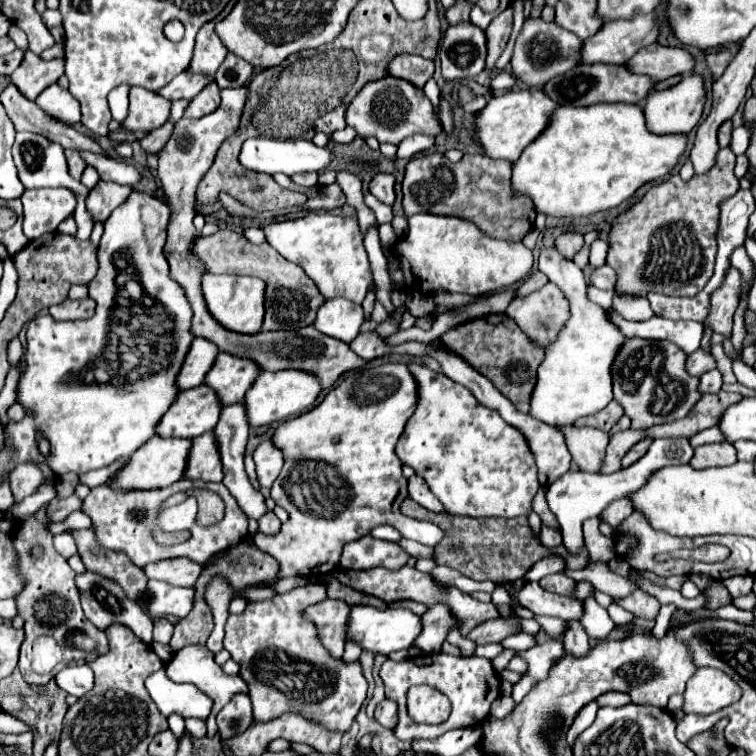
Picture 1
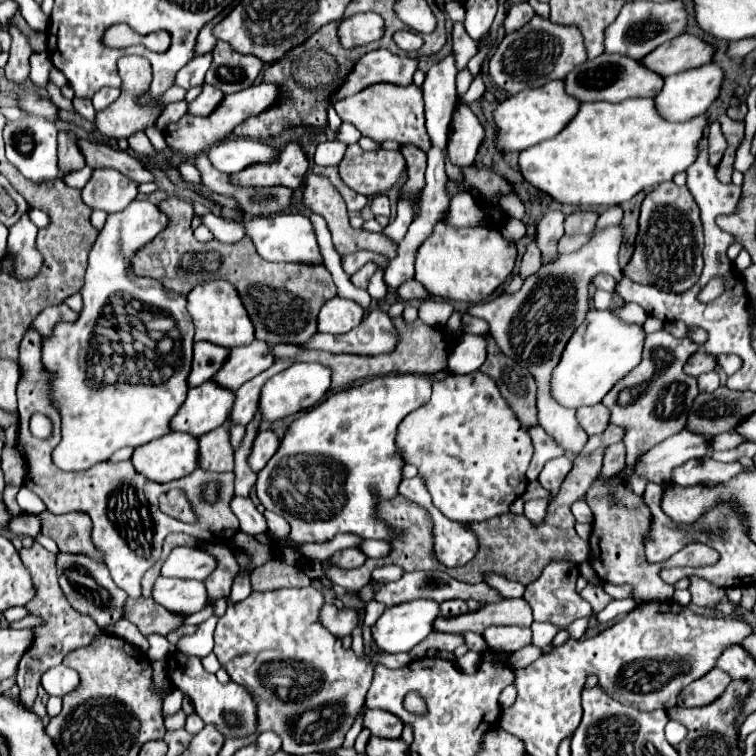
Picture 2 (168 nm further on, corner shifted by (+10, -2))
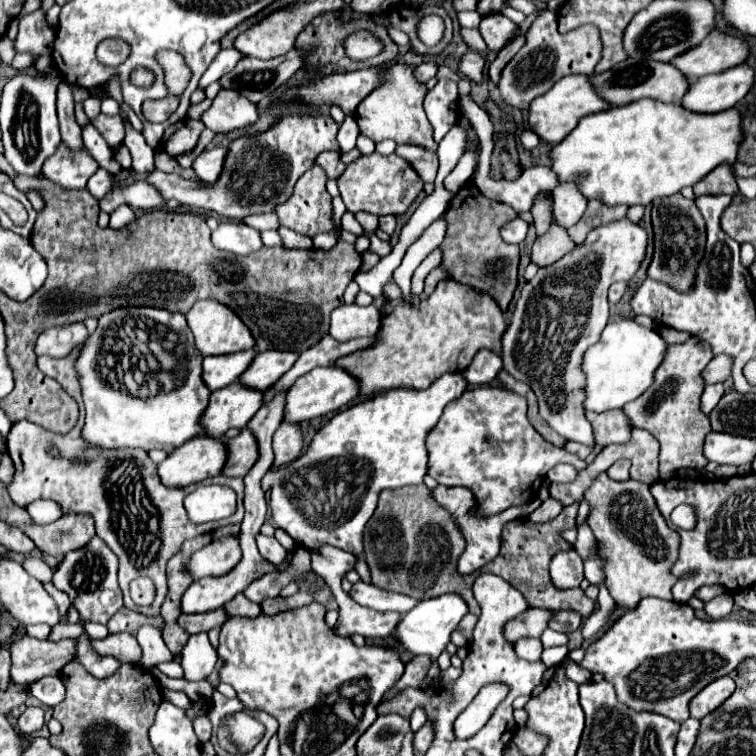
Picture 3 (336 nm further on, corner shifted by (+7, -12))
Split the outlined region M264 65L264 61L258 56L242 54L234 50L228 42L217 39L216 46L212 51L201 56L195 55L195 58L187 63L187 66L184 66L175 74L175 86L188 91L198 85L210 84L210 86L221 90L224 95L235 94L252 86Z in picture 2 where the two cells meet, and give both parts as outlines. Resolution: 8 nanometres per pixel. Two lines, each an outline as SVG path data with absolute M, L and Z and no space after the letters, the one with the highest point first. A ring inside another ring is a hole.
M219 39L211 52L213 60L205 74L205 84L217 87L224 95L252 86L265 65L258 56L242 54Z
M211 51L201 56L195 55L187 66L175 74L175 86L188 91L192 87L205 84L205 74L209 70L212 60Z

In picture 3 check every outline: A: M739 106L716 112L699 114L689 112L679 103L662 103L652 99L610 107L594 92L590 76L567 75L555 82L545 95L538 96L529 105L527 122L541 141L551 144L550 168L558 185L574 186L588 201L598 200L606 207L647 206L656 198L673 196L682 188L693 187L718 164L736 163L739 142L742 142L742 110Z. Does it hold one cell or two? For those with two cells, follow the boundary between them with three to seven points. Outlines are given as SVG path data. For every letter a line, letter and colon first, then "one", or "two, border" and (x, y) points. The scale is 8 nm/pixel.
A: two, border (610, 107), (585, 115), (559, 143), (552, 145)

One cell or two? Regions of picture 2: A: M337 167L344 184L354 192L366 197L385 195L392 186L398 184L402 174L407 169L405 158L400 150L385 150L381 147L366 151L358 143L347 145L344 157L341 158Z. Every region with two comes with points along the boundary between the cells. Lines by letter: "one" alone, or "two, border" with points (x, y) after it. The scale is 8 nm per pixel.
A: one

